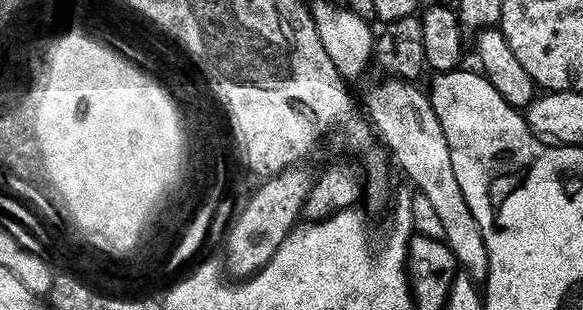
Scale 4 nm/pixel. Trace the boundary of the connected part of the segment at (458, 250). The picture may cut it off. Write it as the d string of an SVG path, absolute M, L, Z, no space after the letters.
M390 78L389 84L382 89L381 95L369 99L368 122L371 124L378 140L383 144L392 162L405 170L405 175L417 186L416 190L431 201L437 216L443 224L444 244L453 250L458 268L474 281L485 281L489 277L489 254L479 229L479 221L471 213L459 189L455 177L455 165L451 165L451 149L443 133L443 125L433 108L432 98L425 95L409 81Z

